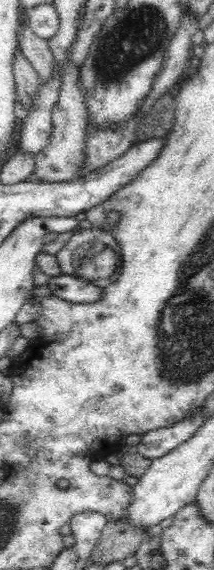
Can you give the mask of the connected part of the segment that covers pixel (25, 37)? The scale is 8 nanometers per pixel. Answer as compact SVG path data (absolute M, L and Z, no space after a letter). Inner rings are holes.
M28 21L18 28L21 28L21 31L17 33L17 39L21 44L21 53L27 58L27 61L30 61L42 83L51 81L55 59L48 46L48 40L37 37Z

